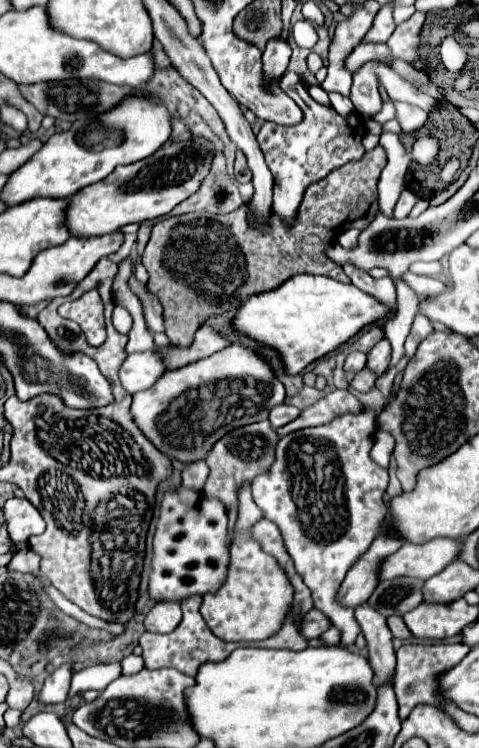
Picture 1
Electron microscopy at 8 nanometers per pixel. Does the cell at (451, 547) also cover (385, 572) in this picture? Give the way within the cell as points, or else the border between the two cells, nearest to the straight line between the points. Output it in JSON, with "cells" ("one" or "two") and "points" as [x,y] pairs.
{"cells":"one","points":[[436,563],[408,559]]}

